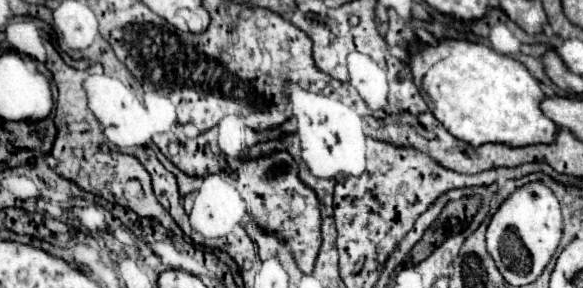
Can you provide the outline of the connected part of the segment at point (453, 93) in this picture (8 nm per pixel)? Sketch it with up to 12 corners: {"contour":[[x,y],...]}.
{"contour":[[484,44],[420,46],[408,66],[454,138],[556,142],[524,64]]}

